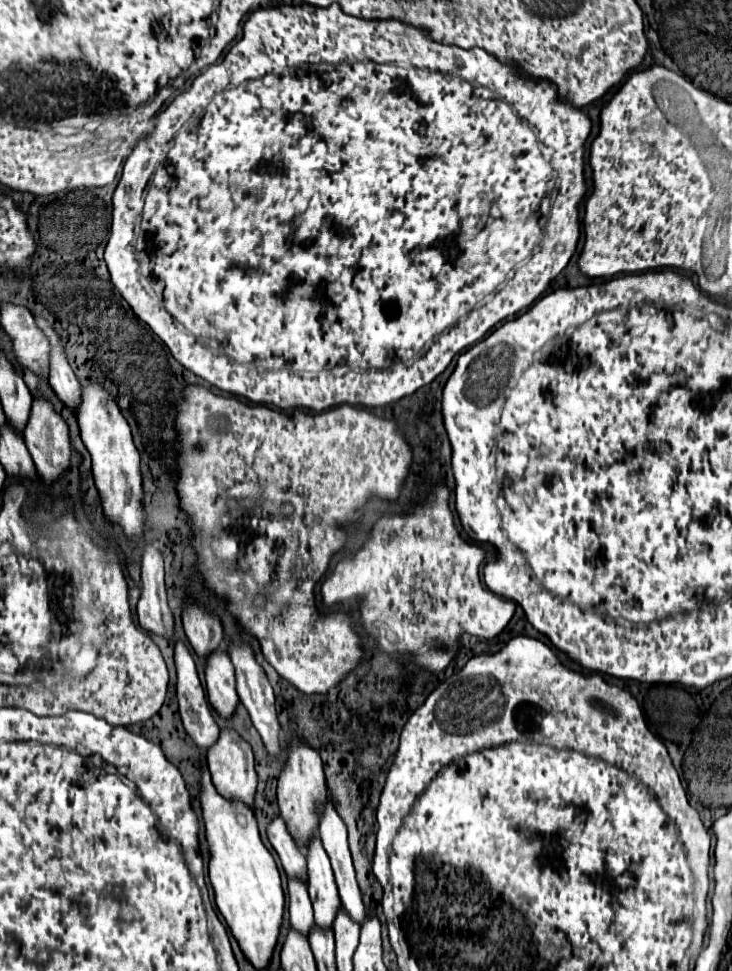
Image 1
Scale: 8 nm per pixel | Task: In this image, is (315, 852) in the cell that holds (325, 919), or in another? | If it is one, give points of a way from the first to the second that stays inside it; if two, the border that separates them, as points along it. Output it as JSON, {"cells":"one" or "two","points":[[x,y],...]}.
{"cells":"one","points":[[329,901],[324,893]]}

